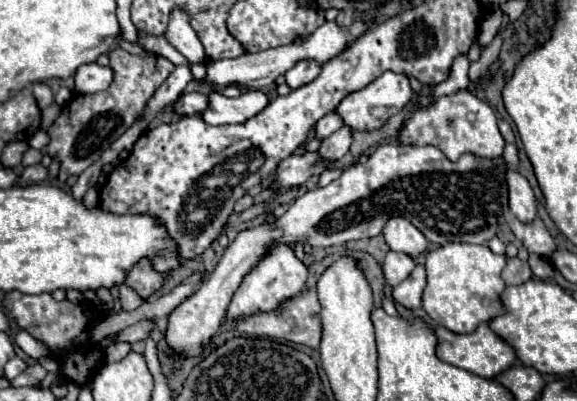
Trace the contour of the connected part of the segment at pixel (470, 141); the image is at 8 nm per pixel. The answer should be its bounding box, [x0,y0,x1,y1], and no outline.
[399,91,503,161]

